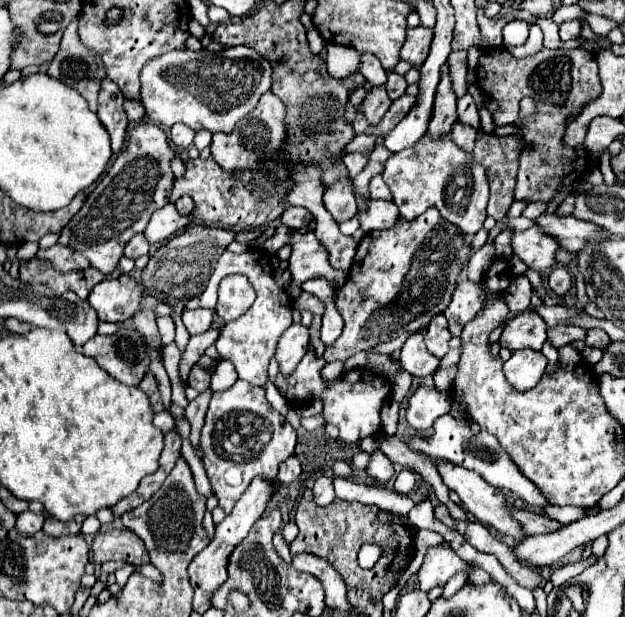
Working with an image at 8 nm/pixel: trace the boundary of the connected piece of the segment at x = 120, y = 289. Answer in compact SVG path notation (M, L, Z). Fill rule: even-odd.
M120 276L116 280L104 280L96 284L88 296L88 304L98 312L102 322L124 322L140 308L142 286L132 276Z

